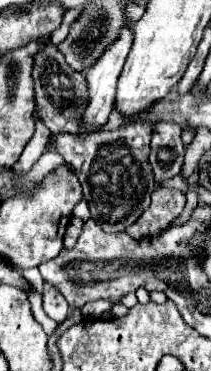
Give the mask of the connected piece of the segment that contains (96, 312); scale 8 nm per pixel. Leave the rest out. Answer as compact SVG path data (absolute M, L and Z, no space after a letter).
M98 300L89 302L81 308L81 312L84 319L100 318L104 312L110 311L114 304L106 300Z

